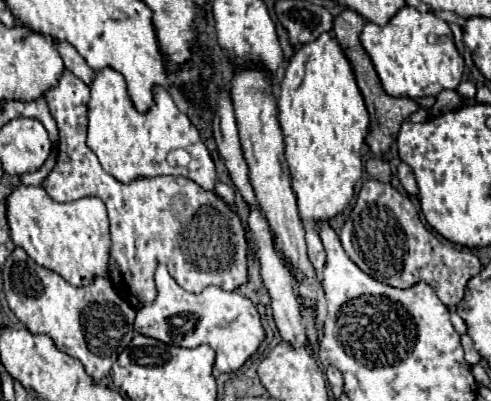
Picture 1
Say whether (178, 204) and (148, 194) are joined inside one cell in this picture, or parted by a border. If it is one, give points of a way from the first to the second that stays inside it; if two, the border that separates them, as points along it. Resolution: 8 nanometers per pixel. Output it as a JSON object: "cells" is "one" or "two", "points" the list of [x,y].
{"cells":"one","points":[[170,207]]}

